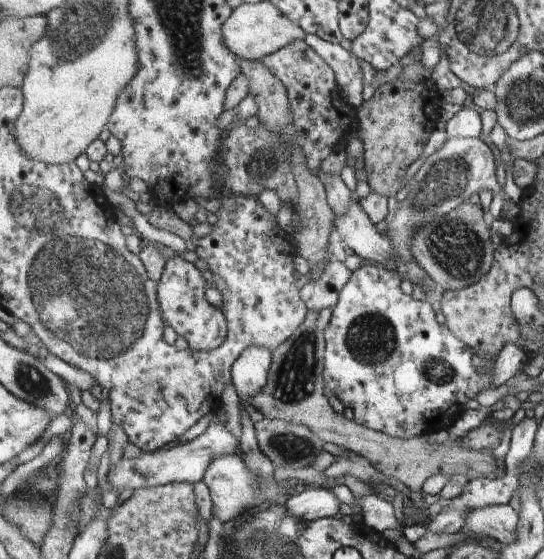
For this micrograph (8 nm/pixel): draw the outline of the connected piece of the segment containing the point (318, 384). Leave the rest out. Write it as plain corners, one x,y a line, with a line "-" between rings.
309,311
305,322
296,333
275,351
271,361
267,382
251,397
251,409
263,419
284,420
288,423
309,427
325,442
338,445
366,456
385,476
401,481
413,493
421,492
422,485
432,475
466,473
468,480
478,477
500,479
500,464
492,450
473,450
460,441
430,446
426,436
411,440
395,438
367,428
355,419
350,421
344,414
338,415
330,401
323,378
327,339
325,330
318,329
320,313

